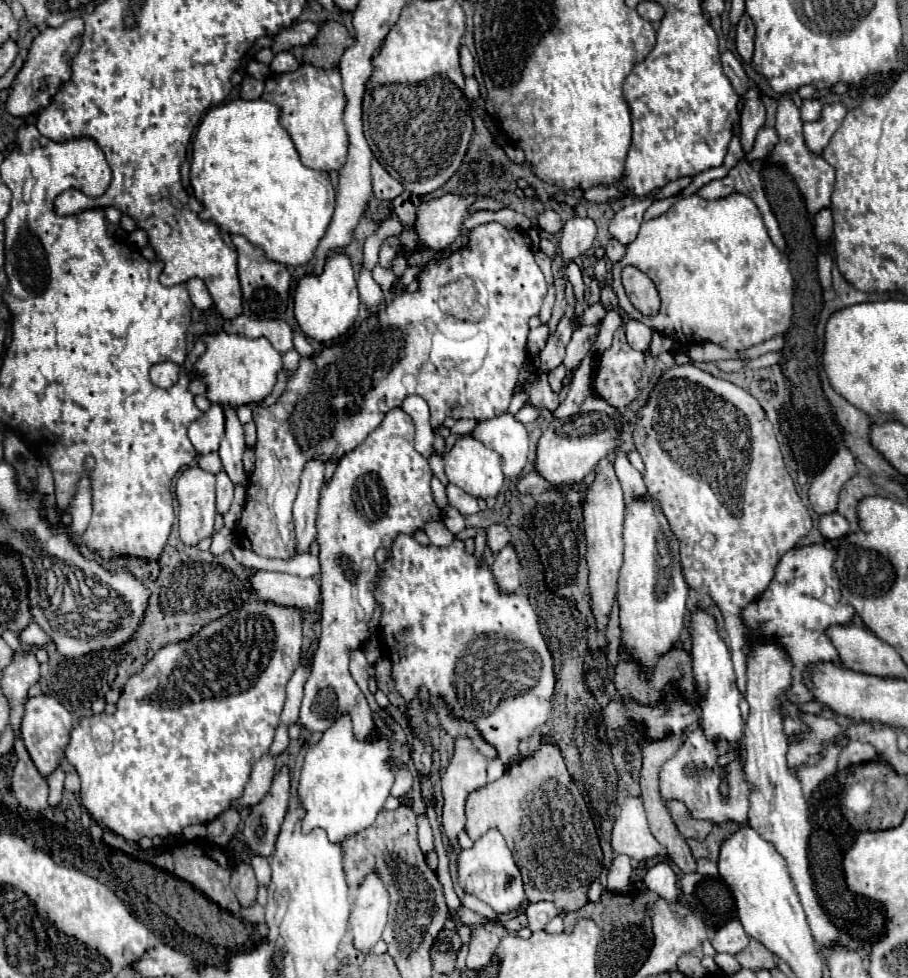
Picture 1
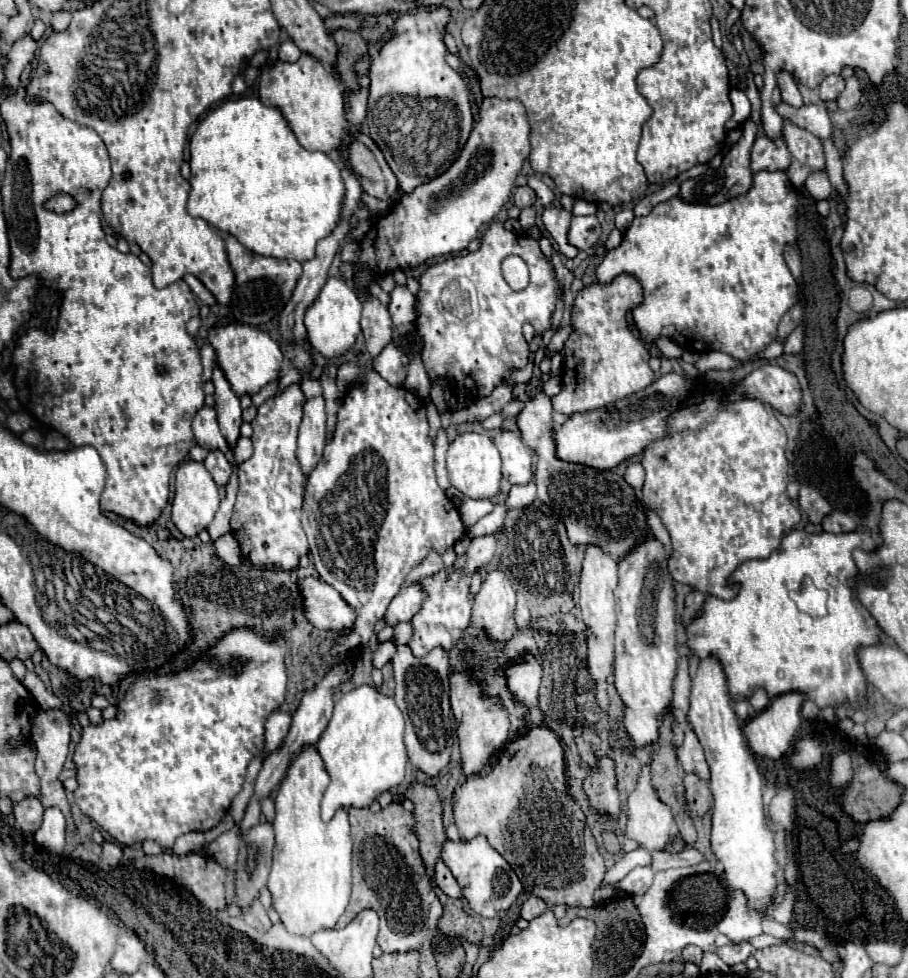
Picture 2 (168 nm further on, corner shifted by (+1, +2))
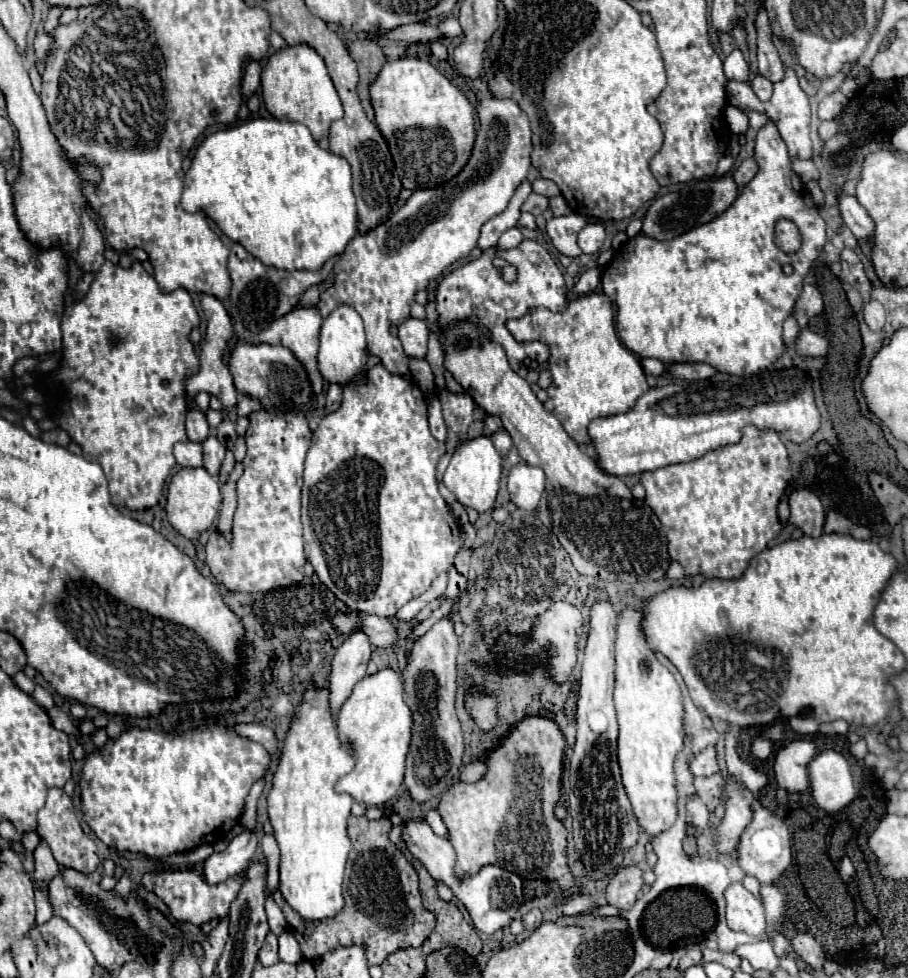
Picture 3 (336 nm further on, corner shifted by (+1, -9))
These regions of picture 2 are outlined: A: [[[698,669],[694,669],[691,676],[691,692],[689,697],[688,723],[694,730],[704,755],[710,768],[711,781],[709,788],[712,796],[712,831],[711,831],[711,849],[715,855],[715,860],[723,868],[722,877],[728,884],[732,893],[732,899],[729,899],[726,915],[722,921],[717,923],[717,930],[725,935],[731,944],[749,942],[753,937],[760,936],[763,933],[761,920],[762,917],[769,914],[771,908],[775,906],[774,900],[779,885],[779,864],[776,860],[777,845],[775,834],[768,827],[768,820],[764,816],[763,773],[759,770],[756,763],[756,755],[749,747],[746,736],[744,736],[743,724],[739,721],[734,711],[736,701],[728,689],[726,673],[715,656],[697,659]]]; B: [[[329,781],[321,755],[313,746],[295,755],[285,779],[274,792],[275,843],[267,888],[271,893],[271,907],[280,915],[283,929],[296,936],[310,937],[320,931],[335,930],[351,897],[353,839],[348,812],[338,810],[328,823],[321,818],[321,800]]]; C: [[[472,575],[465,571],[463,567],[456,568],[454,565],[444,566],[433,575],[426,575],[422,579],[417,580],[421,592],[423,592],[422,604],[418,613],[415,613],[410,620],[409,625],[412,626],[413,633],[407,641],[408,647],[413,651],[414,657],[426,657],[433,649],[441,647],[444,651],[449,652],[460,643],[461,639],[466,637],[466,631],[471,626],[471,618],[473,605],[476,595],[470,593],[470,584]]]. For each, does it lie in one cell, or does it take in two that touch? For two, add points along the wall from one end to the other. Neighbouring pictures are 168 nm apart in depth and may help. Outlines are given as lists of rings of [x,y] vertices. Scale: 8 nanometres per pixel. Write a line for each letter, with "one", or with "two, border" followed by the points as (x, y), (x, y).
A: two, border (734, 890), (737, 889), (744, 896), (746, 908), (761, 917)
B: one
C: one

